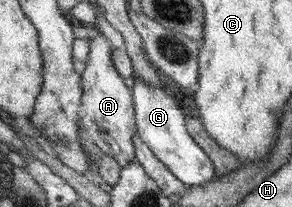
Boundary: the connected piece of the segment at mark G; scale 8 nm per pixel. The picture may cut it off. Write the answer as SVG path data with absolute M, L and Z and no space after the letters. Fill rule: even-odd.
M138 74L133 75L133 98L140 138L156 157L187 186L204 185L216 178L216 168L210 156L196 143L187 127L188 117L174 101L167 88L148 83Z

